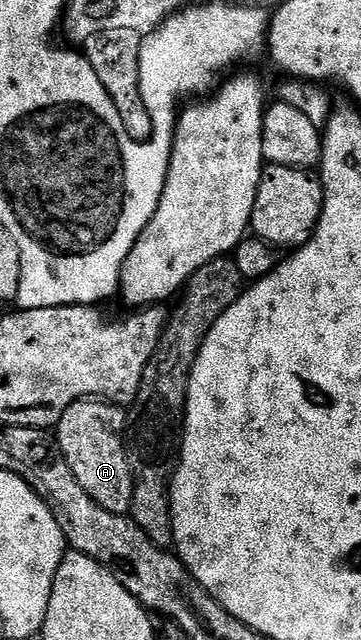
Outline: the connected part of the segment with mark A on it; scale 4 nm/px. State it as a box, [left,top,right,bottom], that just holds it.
[56,400,134,515]

